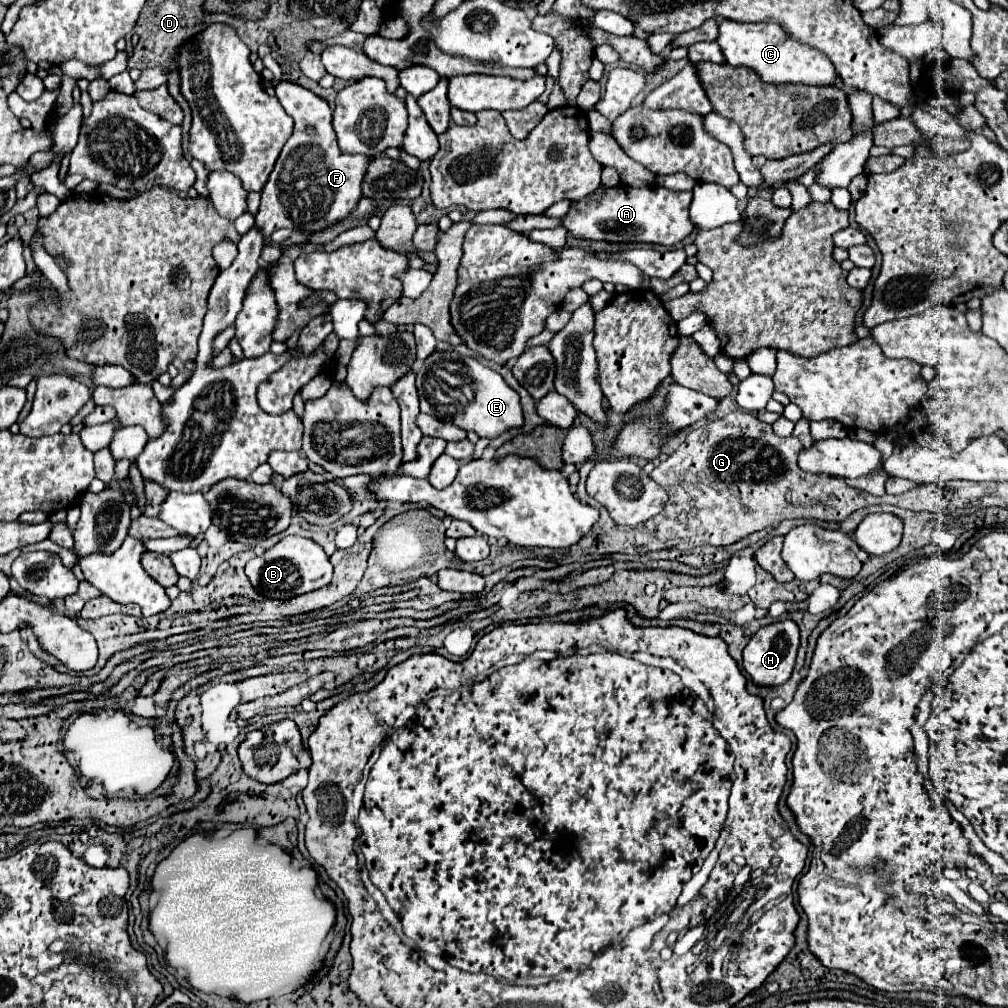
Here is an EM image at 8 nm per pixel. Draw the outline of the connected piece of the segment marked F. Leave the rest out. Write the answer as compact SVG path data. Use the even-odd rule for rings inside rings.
M286 80L278 82L276 98L294 120L294 130L264 184L262 202L254 216L256 228L264 234L266 242L270 242L270 234L276 228L292 228L310 234L344 220L362 198L360 186L368 172L368 162L372 162L372 158L362 154L350 156L340 152L332 128L332 108L324 98Z

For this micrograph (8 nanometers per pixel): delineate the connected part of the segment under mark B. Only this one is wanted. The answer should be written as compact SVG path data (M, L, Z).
M284 536L262 556L256 556L246 564L246 576L262 596L284 600L326 586L332 580L332 564L322 546L312 538Z

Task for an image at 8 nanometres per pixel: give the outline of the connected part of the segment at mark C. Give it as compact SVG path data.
M722 20L716 38L724 58L732 66L748 66L760 74L764 82L802 82L802 84L834 84L836 72L826 54L816 48L792 40L780 26L764 22L732 22Z

